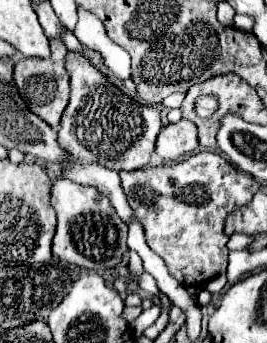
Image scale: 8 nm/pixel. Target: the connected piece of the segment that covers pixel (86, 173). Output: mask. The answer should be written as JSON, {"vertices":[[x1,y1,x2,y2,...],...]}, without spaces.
{"vertices":[[70,160,70,164,60,164,60,168,62,168,64,178,68,178,76,184,82,184,82,186,98,188,110,200,116,214,126,224,136,220,134,210,130,208,130,204,128,204,128,200,122,192,120,176,118,176,116,170,110,170,110,168,104,168,104,166,98,166,98,164,84,164,80,160]]}

